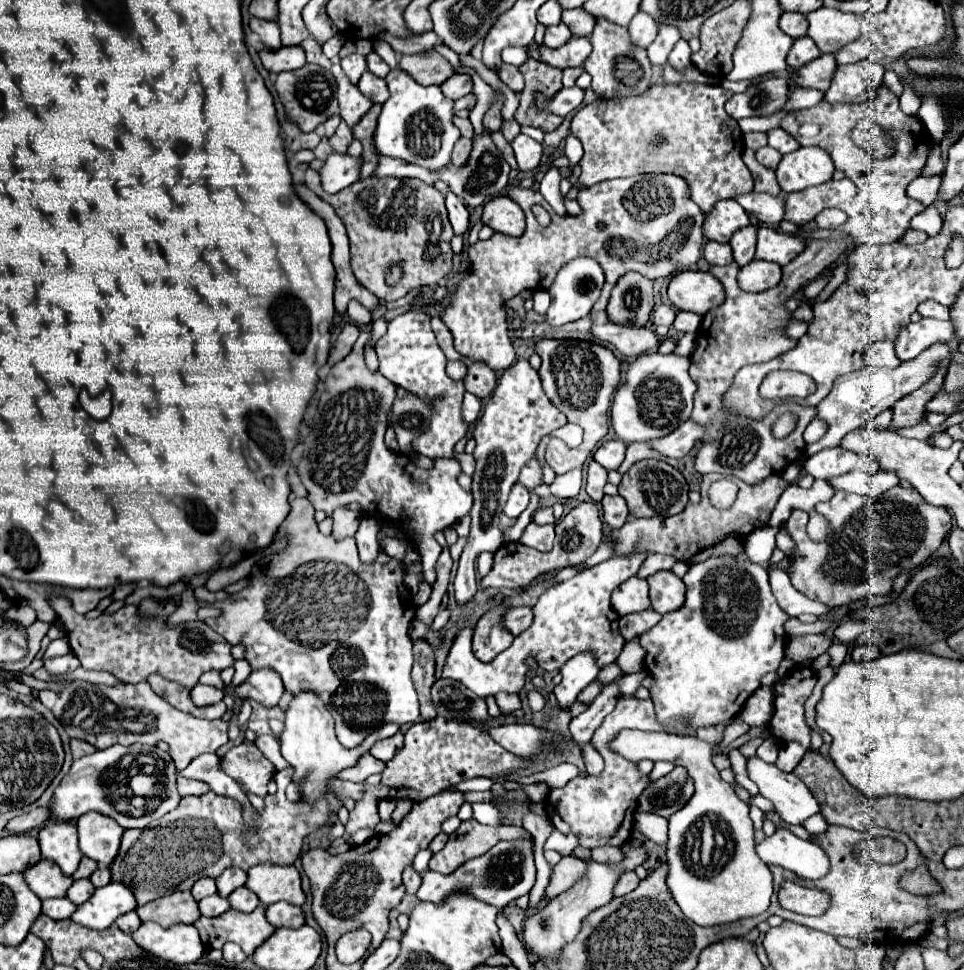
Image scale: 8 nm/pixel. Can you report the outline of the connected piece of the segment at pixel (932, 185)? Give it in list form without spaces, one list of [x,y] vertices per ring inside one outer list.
[[[940,175],[934,177],[918,177],[908,185],[908,195],[930,207],[936,201],[936,193],[940,187]]]

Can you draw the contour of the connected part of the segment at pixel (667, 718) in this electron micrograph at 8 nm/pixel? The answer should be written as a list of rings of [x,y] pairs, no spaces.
[[[710,555],[706,561],[694,563],[684,579],[684,607],[664,615],[656,627],[640,637],[640,645],[646,651],[644,667],[654,679],[650,697],[656,707],[656,717],[676,727],[682,727],[682,719],[688,717],[690,723],[686,731],[688,735],[694,735],[698,727],[716,725],[736,717],[746,699],[760,687],[760,677],[770,671],[778,671],[780,661],[784,659],[784,623],[790,615],[780,609],[768,583],[768,571],[746,557]]]

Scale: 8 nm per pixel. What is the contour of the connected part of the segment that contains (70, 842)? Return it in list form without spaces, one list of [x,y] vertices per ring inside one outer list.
[[[46,823],[38,835],[42,857],[58,863],[64,875],[72,875],[78,869],[82,853],[78,849],[76,823]]]

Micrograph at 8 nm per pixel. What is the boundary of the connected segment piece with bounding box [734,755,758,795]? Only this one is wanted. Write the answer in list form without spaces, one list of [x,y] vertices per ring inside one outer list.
[[[738,755],[738,767],[734,767],[734,783],[738,783],[740,787],[744,787],[750,795],[758,793],[758,787],[750,781],[748,777],[748,769],[746,769],[746,759]]]

